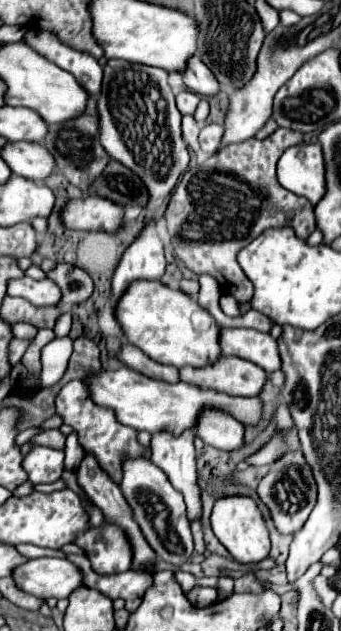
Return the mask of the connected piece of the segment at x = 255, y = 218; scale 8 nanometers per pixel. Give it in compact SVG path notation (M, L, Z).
M277 129L267 139L247 139L245 143L227 145L201 165L187 169L171 195L165 211L167 231L175 245L175 255L195 275L211 275L221 283L223 293L233 295L239 303L251 303L253 285L237 263L237 253L249 245L261 231L291 225L297 237L307 239L315 231L313 205L287 189L275 177L277 157L285 149L303 141L303 133Z

